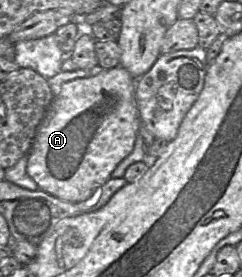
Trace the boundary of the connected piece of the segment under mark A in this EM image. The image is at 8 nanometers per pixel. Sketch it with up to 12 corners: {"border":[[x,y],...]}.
{"border":[[123,67],[62,85],[27,174],[67,202],[97,193],[141,120]]}

